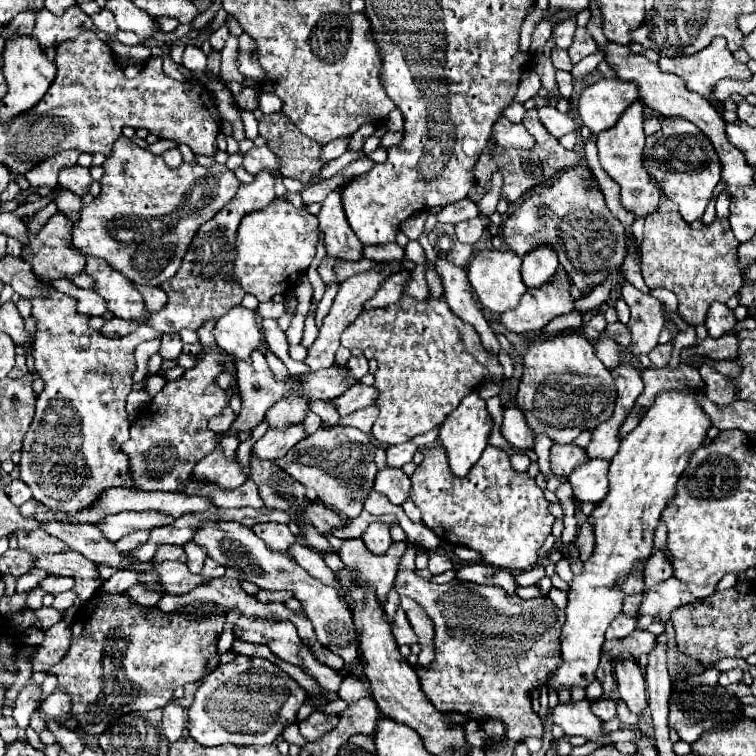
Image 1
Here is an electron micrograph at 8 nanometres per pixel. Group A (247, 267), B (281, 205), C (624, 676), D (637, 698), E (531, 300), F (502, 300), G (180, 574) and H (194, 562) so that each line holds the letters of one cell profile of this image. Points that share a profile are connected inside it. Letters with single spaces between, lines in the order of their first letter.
A B
C D
E
F
G
H

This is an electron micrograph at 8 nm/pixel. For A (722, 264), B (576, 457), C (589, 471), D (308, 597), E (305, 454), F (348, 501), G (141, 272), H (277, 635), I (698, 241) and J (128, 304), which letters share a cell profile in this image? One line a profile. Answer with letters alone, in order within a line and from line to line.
A I
B
C
D
E F
G
H
J

